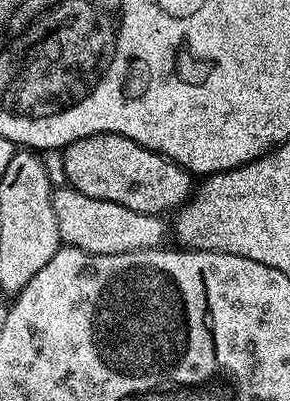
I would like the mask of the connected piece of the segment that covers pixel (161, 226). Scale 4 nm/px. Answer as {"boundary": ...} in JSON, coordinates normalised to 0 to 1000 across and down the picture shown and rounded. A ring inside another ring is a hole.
{"boundary":[[[238,461],[193,471],[176,496],[183,539],[197,539],[203,599],[221,613],[262,613],[310,633],[414,633],[545,623],[572,606],[562,601],[576,594],[576,574],[583,584],[583,564],[545,534],[490,534],[376,499],[321,499],[321,489],[293,489]]]}

